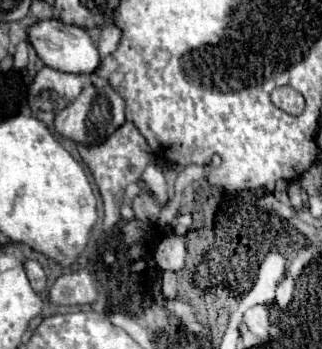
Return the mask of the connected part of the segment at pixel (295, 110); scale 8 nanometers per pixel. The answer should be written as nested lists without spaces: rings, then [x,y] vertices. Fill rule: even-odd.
[[[279,87],[279,89],[275,89],[275,91],[273,91],[273,103],[275,103],[279,109],[283,109],[283,111],[287,111],[287,113],[291,113],[291,115],[299,115],[299,113],[303,111],[299,95],[297,95],[293,89],[289,89],[289,87]]]

